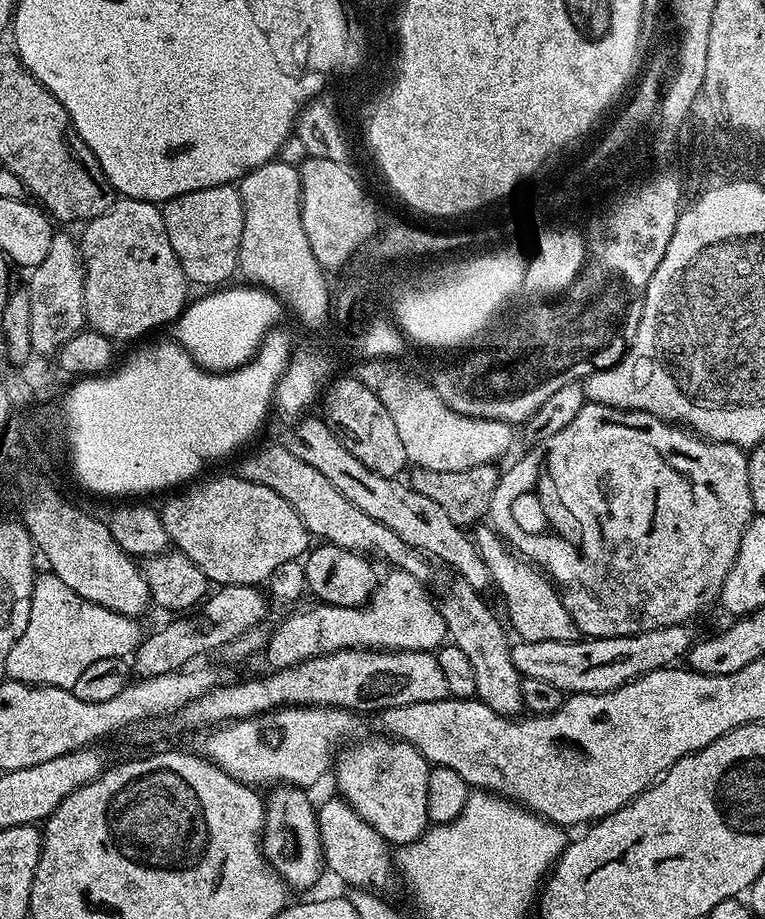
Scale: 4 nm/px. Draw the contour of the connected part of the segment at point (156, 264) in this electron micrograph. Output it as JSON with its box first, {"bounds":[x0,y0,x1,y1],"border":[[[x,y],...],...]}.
{"bounds":[78,198,190,342],"border":[[[118,198],[106,214],[87,221],[83,228],[78,243],[84,270],[84,318],[91,331],[119,342],[144,336],[179,318],[190,285],[166,238],[164,213],[153,201]]]}

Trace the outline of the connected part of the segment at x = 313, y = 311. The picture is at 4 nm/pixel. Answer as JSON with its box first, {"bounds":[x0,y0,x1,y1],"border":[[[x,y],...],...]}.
{"bounds":[239,158,333,328],"border":[[[279,158],[269,160],[267,164],[258,166],[244,175],[239,181],[240,197],[244,199],[244,225],[242,226],[242,242],[240,243],[239,275],[249,285],[262,288],[273,296],[279,297],[283,307],[293,312],[308,328],[320,328],[330,320],[330,309],[333,307],[333,293],[329,290],[325,269],[321,268],[318,258],[314,258],[314,250],[310,250],[310,238],[306,238],[306,230],[302,226],[302,210],[300,209],[300,170],[282,162]]]}

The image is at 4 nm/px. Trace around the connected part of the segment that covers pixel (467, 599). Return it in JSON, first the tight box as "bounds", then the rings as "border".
{"bounds":[438,580,524,717],"border":[[[464,580],[454,582],[438,607],[446,622],[451,643],[465,651],[466,658],[473,664],[474,678],[477,679],[475,697],[502,716],[519,717],[524,703],[520,685],[522,677],[513,664],[510,639],[486,604],[486,598]]]}

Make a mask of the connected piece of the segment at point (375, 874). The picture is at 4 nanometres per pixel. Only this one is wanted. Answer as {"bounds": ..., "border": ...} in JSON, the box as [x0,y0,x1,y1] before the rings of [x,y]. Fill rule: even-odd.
{"bounds":[317,798,394,890],"border":[[[334,798],[317,807],[319,841],[327,871],[360,890],[384,890],[392,876],[394,858],[386,840],[342,798]]]}

